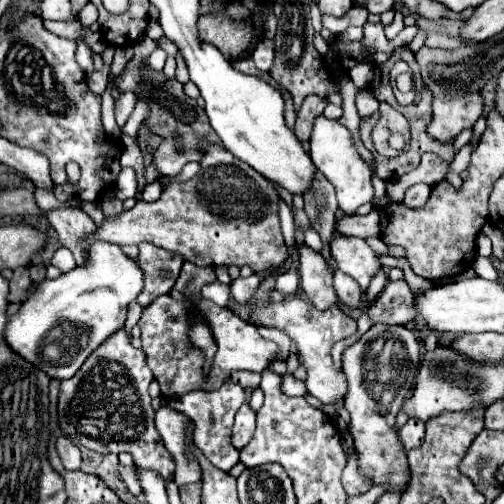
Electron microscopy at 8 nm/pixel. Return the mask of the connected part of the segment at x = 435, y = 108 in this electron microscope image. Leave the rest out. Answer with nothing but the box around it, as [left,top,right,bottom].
[428,93,480,143]

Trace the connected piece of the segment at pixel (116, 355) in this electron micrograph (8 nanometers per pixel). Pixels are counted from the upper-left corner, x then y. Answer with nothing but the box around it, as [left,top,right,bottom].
[58,329,174,479]

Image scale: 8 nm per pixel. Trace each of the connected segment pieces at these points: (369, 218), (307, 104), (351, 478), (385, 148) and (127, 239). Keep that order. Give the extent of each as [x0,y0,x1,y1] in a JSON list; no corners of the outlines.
[[336,207,378,239],[294,95,328,141],[342,453,372,495],[372,103,410,158],[90,145,286,273]]

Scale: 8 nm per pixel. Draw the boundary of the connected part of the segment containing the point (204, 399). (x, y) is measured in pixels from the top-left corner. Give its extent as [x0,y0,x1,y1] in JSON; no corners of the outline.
[168,379,244,471]

